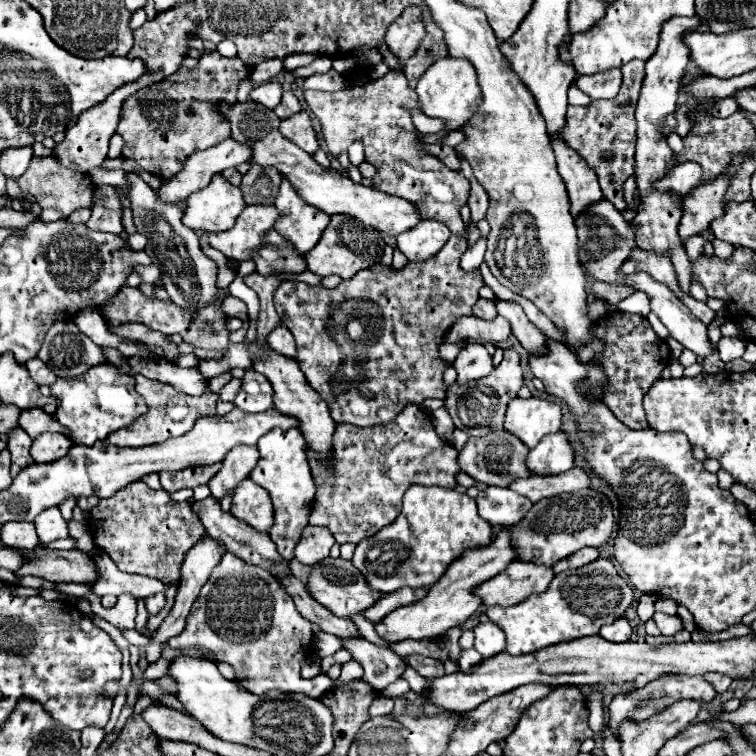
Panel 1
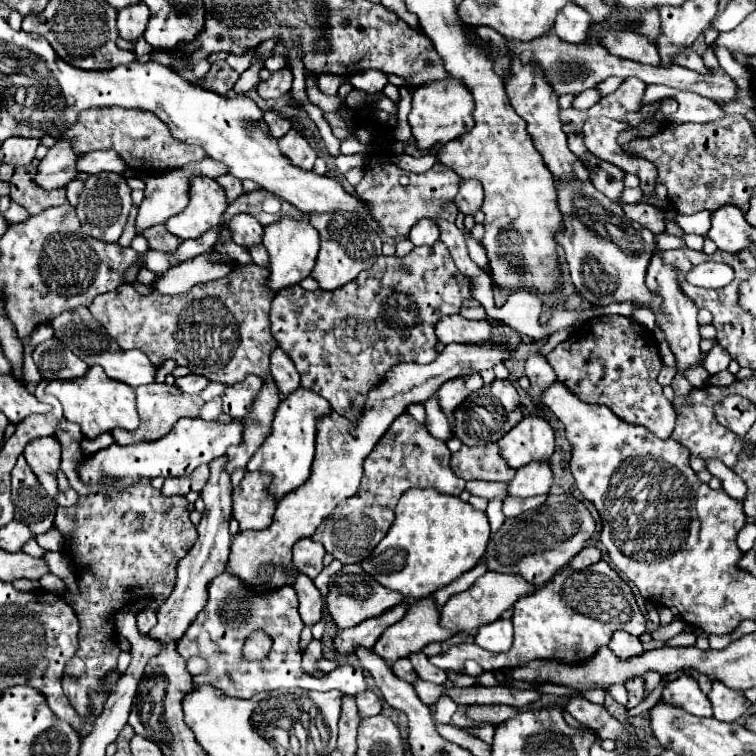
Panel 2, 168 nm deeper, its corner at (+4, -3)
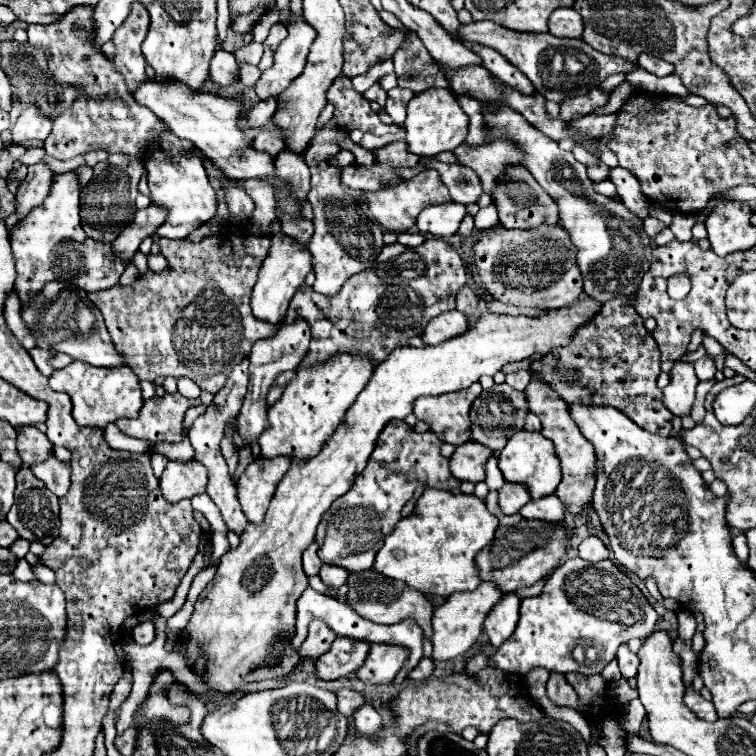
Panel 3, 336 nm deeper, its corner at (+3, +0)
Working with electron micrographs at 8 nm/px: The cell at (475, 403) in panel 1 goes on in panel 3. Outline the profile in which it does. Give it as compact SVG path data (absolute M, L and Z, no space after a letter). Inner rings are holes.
M495 384L489 390L483 390L477 400L473 402L473 408L469 412L471 418L471 440L479 442L483 446L493 448L495 452L499 452L507 440L519 432L525 426L525 414L527 414L527 402L525 402L525 394L511 388L509 384Z

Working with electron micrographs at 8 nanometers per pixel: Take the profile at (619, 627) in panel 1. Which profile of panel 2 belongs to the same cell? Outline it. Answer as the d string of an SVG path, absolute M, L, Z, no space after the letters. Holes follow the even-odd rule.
M616 631L616 635L612 637L612 643L608 647L614 651L614 655L618 659L630 659L630 657L638 657L644 653L640 639L634 635L628 635L624 631Z

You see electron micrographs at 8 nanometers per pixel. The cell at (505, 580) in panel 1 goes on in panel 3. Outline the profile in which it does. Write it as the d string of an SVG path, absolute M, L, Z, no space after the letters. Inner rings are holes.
M481 582L477 590L455 592L441 606L437 606L437 612L433 612L433 638L431 638L433 660L453 660L465 654L467 650L471 650L471 646L477 642L477 638L483 632L485 614L489 614L493 606L501 602L501 596L505 596L501 588Z

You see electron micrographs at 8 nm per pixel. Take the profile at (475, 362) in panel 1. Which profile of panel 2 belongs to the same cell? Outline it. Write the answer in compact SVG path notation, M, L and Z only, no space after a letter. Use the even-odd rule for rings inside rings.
M472 375L472 379L454 379L452 383L444 383L444 387L440 387L438 395L438 405L442 409L442 413L448 417L450 421L450 431L454 433L456 423L454 423L454 411L460 407L460 403L472 395L474 391L478 391L482 387L482 377L480 375Z

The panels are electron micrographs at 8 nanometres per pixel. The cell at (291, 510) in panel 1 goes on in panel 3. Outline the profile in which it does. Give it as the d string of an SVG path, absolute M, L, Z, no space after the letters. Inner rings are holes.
M337 354L327 364L315 368L297 368L297 378L287 384L283 396L269 408L271 428L257 440L261 458L289 456L291 464L301 466L311 456L317 456L321 446L341 424L347 408L369 382L371 372L373 368L369 366L369 360L347 354Z

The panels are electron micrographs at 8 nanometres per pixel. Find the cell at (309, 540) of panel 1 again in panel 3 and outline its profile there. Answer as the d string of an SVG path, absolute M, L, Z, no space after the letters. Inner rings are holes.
M313 542L313 544L309 544L307 548L305 548L305 552L303 552L303 570L305 570L305 574L307 576L315 576L315 574L319 574L319 566L321 566L321 560L319 560L319 556L317 556L317 542Z

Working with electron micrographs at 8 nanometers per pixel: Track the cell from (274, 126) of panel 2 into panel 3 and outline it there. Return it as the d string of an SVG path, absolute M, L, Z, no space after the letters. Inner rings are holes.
M261 128L261 132L257 134L257 138L253 140L253 146L257 150L265 150L271 156L277 156L277 152L281 152L285 148L285 142L281 140L281 136L277 136L273 130Z

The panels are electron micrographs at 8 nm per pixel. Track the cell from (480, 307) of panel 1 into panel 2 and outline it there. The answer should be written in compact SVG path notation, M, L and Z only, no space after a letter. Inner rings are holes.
M468 299L468 301L462 303L460 315L468 317L468 319L486 319L486 311L484 311L484 307L480 307L480 303L476 303L474 299Z

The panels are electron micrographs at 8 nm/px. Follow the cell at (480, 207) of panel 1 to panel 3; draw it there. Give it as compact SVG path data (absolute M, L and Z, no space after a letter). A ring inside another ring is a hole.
M431 160L429 164L421 166L420 164L412 168L396 168L396 172L404 179L411 179L419 172L427 169L435 168L441 174L441 180L445 182L445 186L449 188L449 194L453 198L453 202L459 204L475 204L481 196L481 182L477 178L477 174L461 164L443 164L437 160Z

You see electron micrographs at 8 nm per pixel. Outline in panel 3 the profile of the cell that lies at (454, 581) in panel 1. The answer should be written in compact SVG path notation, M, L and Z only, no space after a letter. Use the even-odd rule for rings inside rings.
M371 644L369 656L365 664L357 670L357 676L371 684L391 682L399 674L407 658L409 658L409 650L405 646Z

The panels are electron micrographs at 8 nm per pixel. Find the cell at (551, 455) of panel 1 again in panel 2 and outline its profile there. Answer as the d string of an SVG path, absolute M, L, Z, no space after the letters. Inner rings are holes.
M530 463L528 467L520 467L520 471L516 471L516 477L508 483L508 495L512 497L534 497L534 495L542 495L548 493L552 485L552 471L548 463Z

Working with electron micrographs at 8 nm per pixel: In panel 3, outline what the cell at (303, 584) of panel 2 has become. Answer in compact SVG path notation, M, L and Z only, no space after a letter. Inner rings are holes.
M313 618L309 622L309 634L299 648L299 654L305 658L319 658L321 654L325 654L329 650L331 642L335 638L337 638L337 634L325 624L325 620Z

